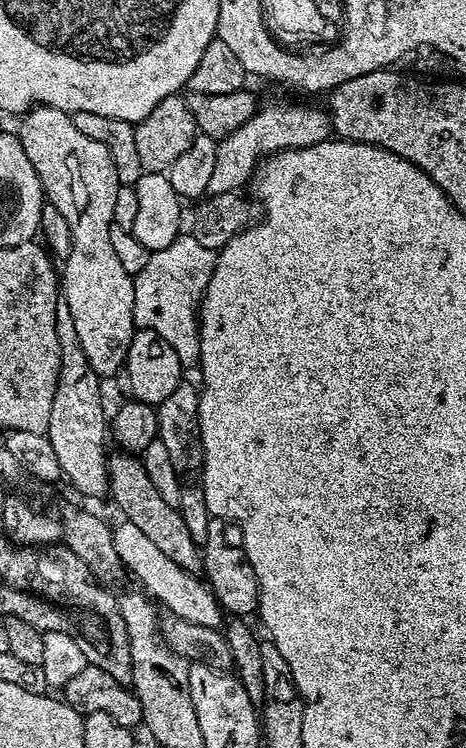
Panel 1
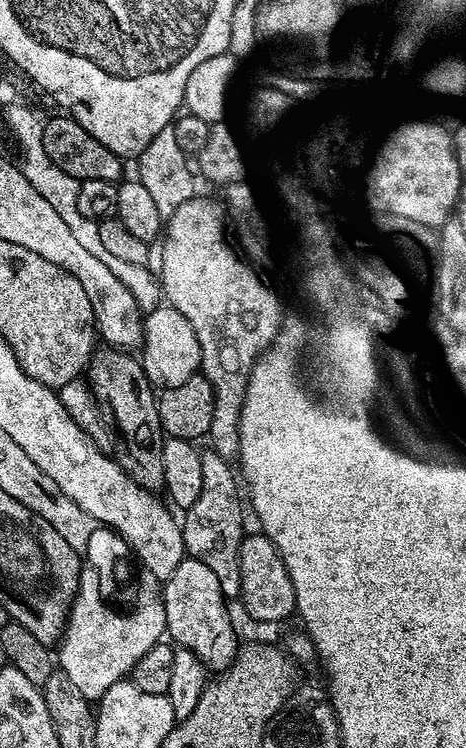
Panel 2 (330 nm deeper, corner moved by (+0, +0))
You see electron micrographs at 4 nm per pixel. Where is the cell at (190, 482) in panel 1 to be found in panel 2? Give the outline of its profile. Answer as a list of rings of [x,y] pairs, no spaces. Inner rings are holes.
[[[211,450],[201,451],[200,462],[202,466],[202,494],[198,494],[198,502],[190,506],[183,513],[182,527],[184,530],[184,550],[189,557],[197,559],[198,562],[205,563],[210,568],[211,573],[218,578],[218,585],[226,598],[236,598],[240,595],[240,567],[238,566],[238,554],[240,544],[243,542],[246,529],[244,529],[244,516],[240,513],[240,500],[242,504],[242,492],[236,489],[238,476],[235,471],[231,472],[229,461]]]

